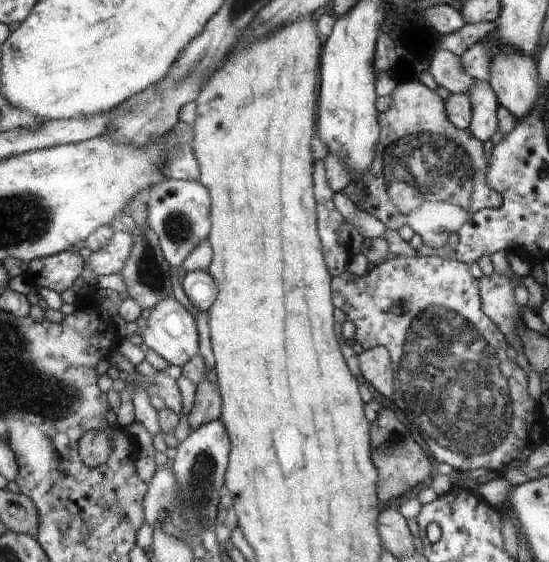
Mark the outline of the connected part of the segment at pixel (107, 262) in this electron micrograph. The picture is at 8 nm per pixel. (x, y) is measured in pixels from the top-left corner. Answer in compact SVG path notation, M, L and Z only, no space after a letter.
M118 230L108 246L92 252L88 260L88 268L95 276L121 274L127 267L134 249L135 236L128 231Z

